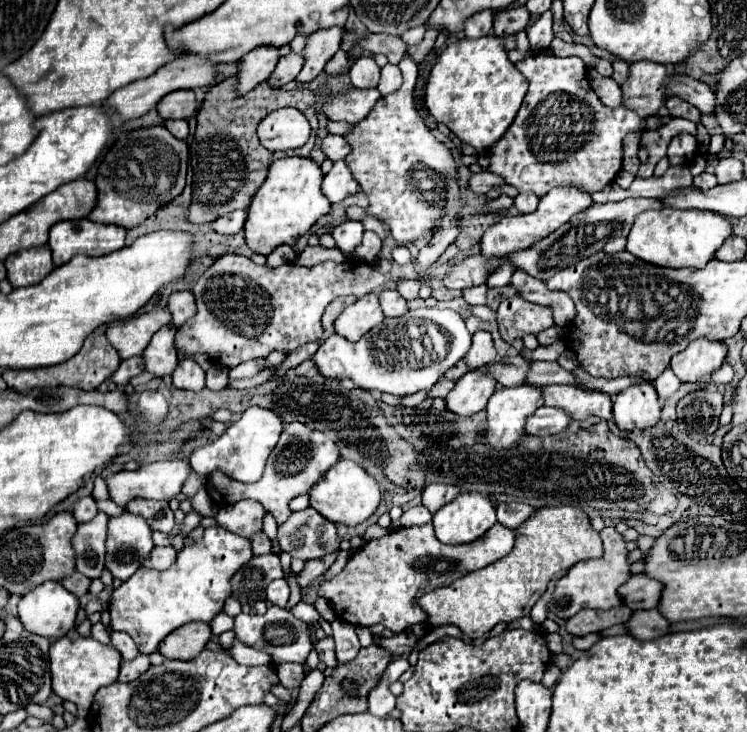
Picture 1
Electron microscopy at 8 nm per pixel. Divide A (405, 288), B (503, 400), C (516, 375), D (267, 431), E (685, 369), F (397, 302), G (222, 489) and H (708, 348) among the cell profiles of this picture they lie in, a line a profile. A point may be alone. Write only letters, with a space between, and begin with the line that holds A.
A
B
C
D
E H
F
G

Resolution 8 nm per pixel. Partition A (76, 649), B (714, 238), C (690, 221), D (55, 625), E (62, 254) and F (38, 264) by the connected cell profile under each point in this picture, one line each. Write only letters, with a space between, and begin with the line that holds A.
A
B C
D
E
F

